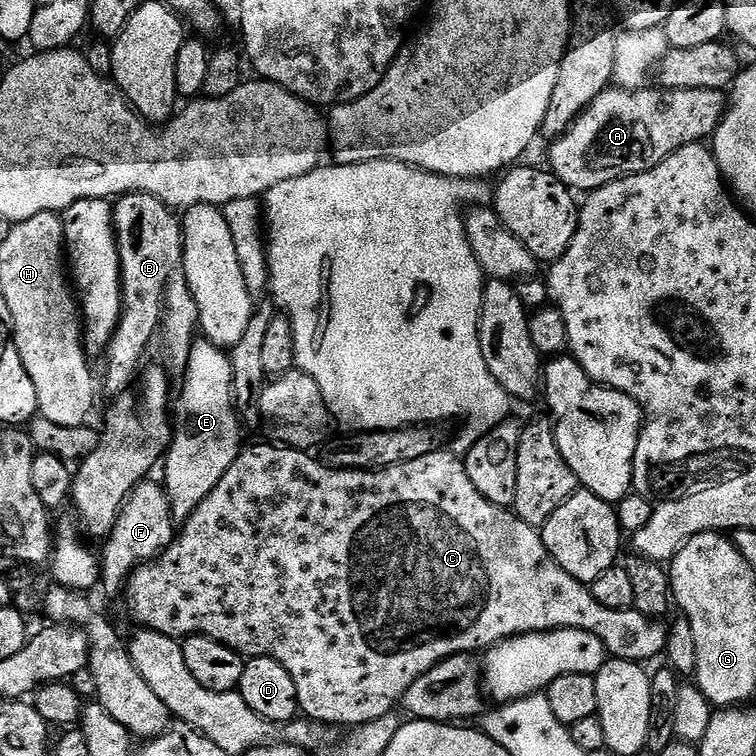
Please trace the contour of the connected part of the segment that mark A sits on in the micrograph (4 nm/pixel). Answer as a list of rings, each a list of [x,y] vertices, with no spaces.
[[[609,86],[565,132],[551,141],[547,167],[568,188],[587,194],[624,176],[658,166],[658,162],[670,158],[682,146],[707,141],[725,111],[726,96],[721,90]]]

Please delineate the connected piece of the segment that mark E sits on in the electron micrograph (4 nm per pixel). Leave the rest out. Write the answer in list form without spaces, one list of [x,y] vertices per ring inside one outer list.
[[[203,338],[197,339],[190,350],[188,364],[182,373],[184,385],[180,388],[180,397],[174,400],[174,415],[171,417],[172,443],[168,445],[168,451],[162,461],[164,468],[164,493],[168,496],[172,518],[177,522],[190,519],[194,510],[202,506],[202,502],[222,482],[222,474],[234,466],[234,462],[240,456],[242,443],[240,444],[240,423],[236,407],[232,402],[232,358],[225,349],[217,344],[210,343]]]

